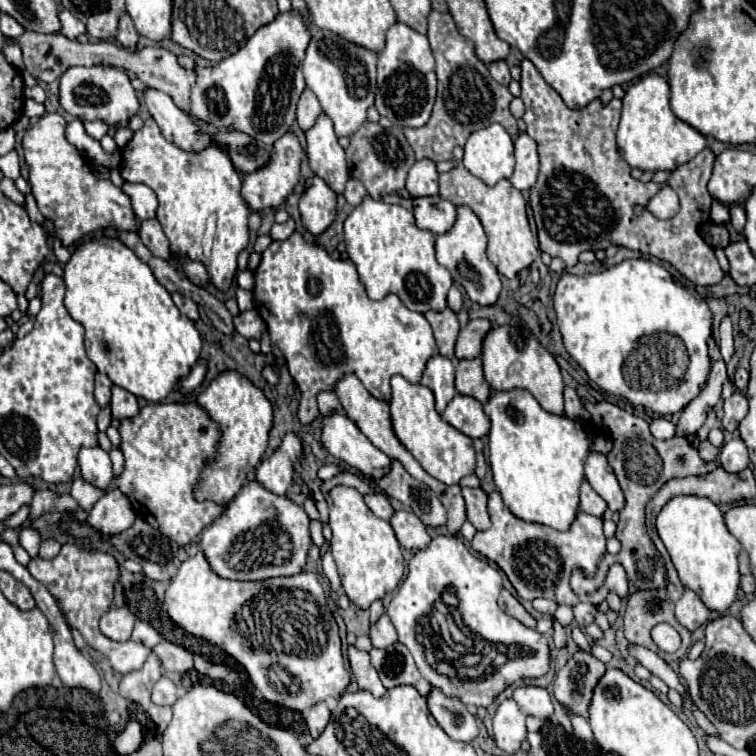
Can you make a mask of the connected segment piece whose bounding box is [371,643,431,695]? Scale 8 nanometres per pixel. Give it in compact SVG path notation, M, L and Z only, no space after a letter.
M393 643L387 649L373 647L371 663L387 689L397 685L413 685L421 695L427 695L431 689L431 685L421 677L409 649L403 643Z

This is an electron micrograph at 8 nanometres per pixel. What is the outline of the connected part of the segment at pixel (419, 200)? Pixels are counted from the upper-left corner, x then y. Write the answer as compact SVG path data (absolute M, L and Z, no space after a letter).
M439 195L415 197L413 199L413 215L415 215L419 229L427 229L427 231L439 235L453 227L455 205L441 199Z

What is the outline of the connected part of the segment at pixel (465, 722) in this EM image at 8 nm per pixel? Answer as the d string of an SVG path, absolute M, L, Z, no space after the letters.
M433 689L427 697L427 705L431 715L437 719L441 729L455 741L473 741L479 735L475 717L467 711L467 707L453 697L443 695L439 689Z

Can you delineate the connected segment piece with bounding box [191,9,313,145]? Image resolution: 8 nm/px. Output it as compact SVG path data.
M297 9L279 13L271 23L263 25L237 53L229 55L215 67L197 69L199 77L191 89L191 115L199 117L217 127L233 125L237 131L243 131L265 145L273 145L283 133L287 133L295 121L295 105L305 89L305 79L301 63L311 41L313 27L305 21L305 15Z

